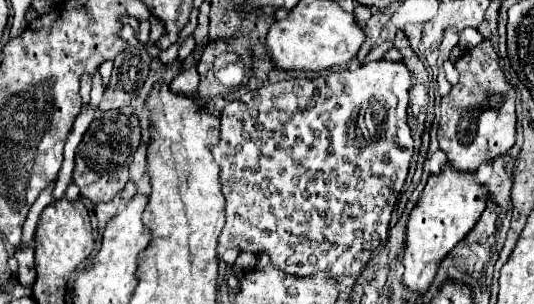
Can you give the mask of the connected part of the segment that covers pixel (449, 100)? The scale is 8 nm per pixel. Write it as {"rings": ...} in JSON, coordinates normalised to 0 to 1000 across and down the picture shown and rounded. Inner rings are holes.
{"rings":[[[919,135],[878,161],[856,207],[860,273],[826,326],[822,484],[852,563],[882,569],[908,530],[946,510],[964,470],[964,299],[946,260]]]}

